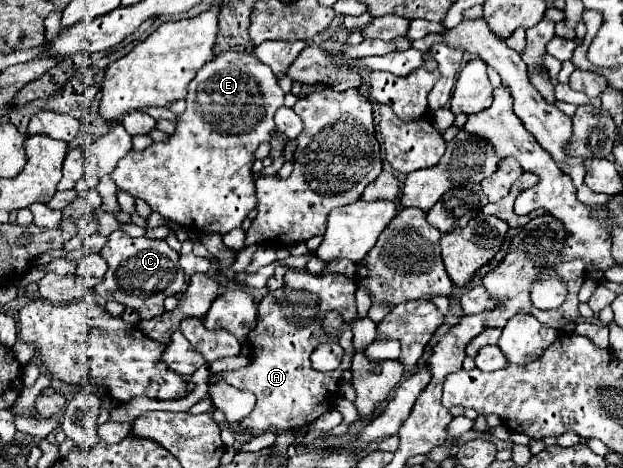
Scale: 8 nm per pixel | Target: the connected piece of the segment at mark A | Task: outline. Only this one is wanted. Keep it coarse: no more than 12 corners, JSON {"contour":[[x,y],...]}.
{"contour":[[291,267],[249,333],[253,359],[217,373],[257,397],[253,437],[331,409],[341,371],[309,355],[325,311],[353,321],[355,281]]}

